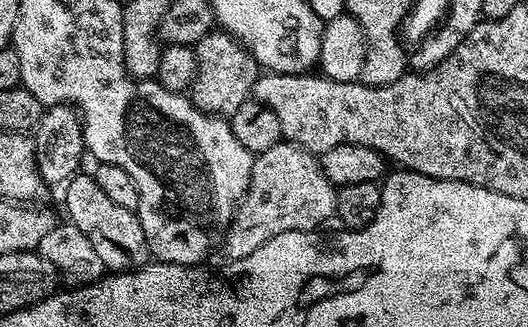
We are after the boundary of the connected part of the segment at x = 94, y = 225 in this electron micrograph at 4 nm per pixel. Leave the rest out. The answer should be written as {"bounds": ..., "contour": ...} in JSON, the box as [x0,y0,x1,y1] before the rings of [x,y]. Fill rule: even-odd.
{"bounds":[63,172,150,272],"contour":[[[80,172],[75,175],[63,187],[64,206],[68,209],[67,221],[94,244],[102,264],[112,272],[123,272],[126,270],[138,270],[141,266],[148,265],[150,255],[146,236],[142,232],[142,224],[135,210],[122,208],[122,204],[114,204],[110,196],[100,187],[95,177]]]}

